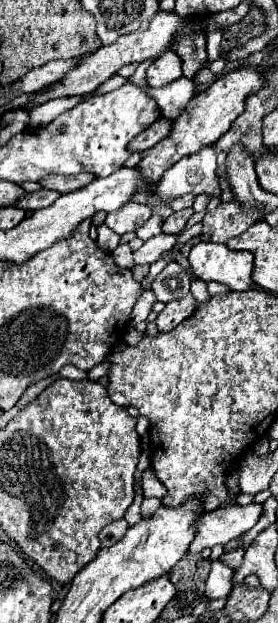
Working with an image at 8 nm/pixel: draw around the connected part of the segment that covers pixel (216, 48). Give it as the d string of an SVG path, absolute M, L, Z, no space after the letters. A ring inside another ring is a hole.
M211 31L206 34L208 62L206 67L209 67L212 62L220 57L220 44L222 41L222 31Z

